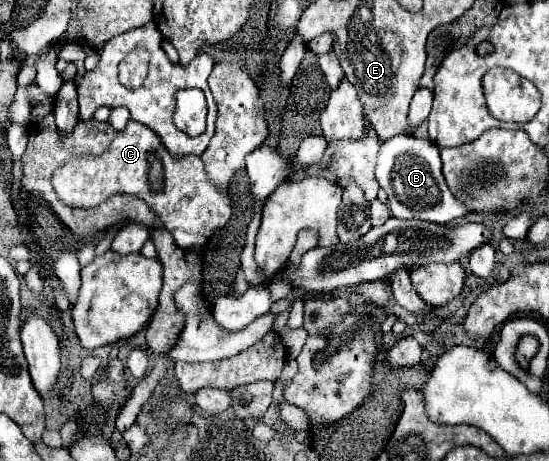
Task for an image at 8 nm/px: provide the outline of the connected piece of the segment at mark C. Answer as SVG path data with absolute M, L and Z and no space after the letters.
M128 121L128 125L118 131L118 135L114 137L114 141L110 143L110 147L106 149L106 153L102 157L78 157L70 163L66 163L64 167L56 169L54 173L54 187L58 197L70 205L70 207L96 207L102 201L106 201L112 195L136 195L140 199L144 199L154 213L162 219L164 227L172 233L176 245L184 251L188 251L190 247L196 247L200 243L206 243L216 229L224 227L224 223L230 219L230 199L228 193L224 189L218 189L210 183L206 171L204 171L204 163L198 155L170 155L168 149L164 147L164 143L160 141L160 137L146 125L138 123L138 121Z

